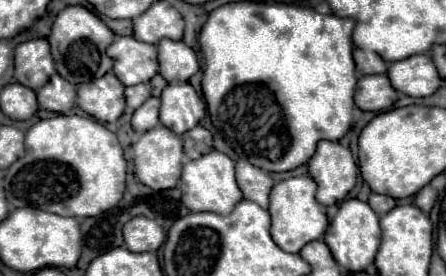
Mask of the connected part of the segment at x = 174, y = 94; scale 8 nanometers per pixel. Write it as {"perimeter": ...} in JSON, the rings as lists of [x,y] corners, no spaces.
{"perimeter":[[[190,83],[166,85],[160,99],[160,123],[176,135],[192,129],[206,115],[206,103]]]}

